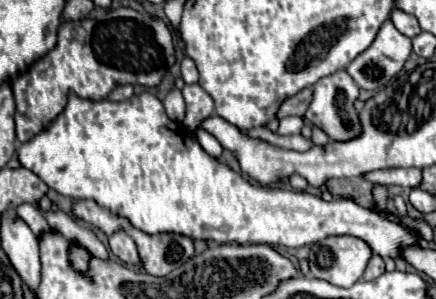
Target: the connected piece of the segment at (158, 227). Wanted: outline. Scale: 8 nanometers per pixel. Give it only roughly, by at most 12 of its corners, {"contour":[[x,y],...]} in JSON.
{"contour":[[150,92],[70,96],[18,160],[148,234],[418,242],[352,200],[252,186]]}

